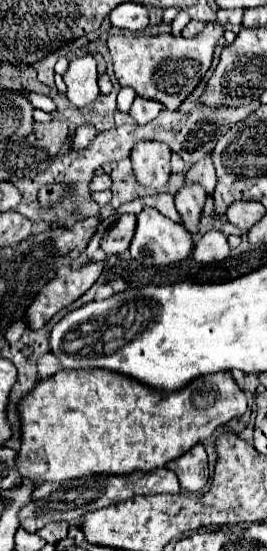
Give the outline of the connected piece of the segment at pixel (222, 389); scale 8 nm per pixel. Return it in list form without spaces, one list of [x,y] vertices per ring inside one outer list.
[[[61,369],[53,377],[39,381],[35,391],[19,401],[17,409],[21,417],[21,449],[17,453],[19,475],[35,483],[59,483],[85,475],[129,475],[135,471],[159,469],[211,437],[217,427],[241,417],[247,411],[247,399],[227,371],[195,379],[181,391],[159,393],[113,371]]]

